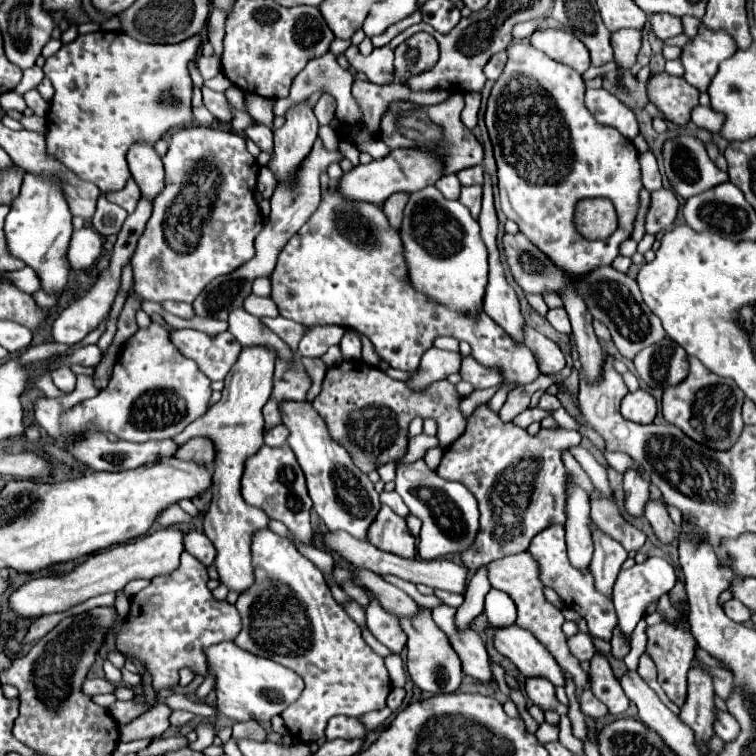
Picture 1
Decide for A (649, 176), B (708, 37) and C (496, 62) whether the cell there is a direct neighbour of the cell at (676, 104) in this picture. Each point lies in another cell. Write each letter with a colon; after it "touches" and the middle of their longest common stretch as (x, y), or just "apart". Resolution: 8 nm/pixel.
A: apart
B: touches (690, 84)
C: apart

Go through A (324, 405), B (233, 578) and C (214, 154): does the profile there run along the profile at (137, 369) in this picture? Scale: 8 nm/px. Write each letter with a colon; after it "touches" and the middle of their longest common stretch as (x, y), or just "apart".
A: apart
B: touches (190, 422)
C: touches (111, 372)

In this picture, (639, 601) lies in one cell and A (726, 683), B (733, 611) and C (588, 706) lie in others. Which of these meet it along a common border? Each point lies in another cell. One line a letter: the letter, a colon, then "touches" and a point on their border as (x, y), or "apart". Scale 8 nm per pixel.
A: apart
B: apart
C: apart

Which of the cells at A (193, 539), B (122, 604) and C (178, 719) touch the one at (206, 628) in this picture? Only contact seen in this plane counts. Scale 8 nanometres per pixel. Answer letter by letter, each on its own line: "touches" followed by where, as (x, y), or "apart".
A: touches (196, 558)
B: touches (128, 610)
C: apart

